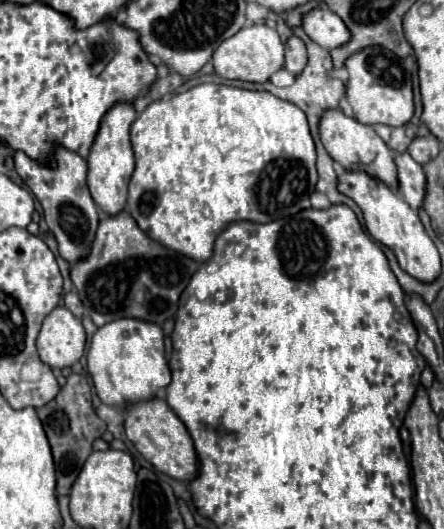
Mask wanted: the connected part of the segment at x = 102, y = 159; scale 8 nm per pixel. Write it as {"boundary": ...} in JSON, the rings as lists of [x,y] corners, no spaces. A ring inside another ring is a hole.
{"boundary":[[[115,104],[101,120],[101,128],[97,132],[95,144],[91,148],[91,154],[87,158],[89,172],[87,172],[87,186],[89,192],[99,206],[99,210],[105,216],[111,216],[111,212],[123,212],[127,206],[127,184],[133,174],[133,148],[129,140],[129,128],[135,120],[133,104]]]}

